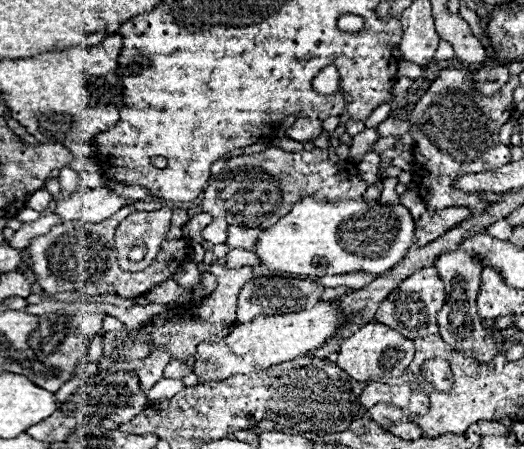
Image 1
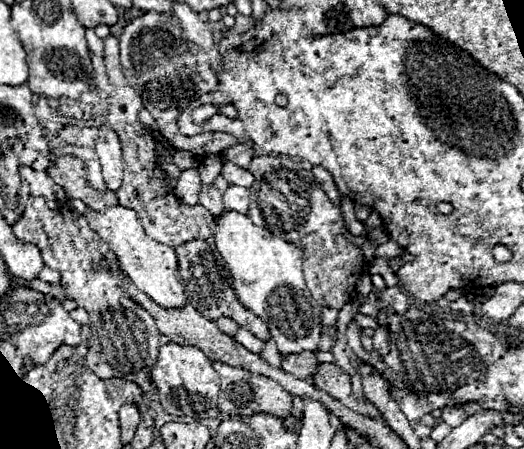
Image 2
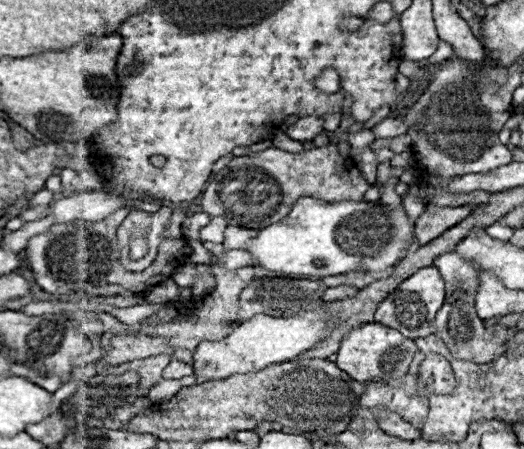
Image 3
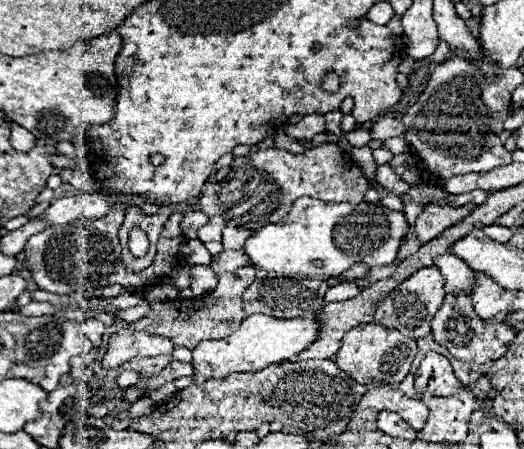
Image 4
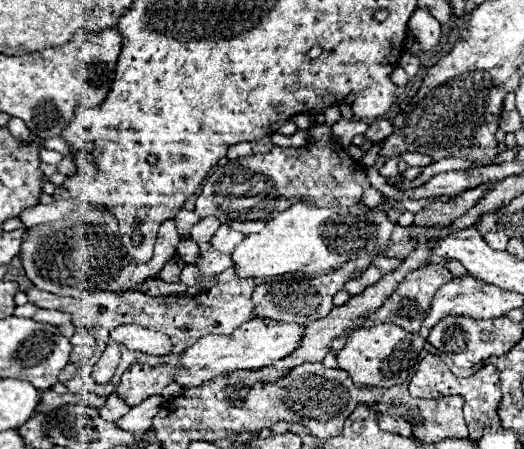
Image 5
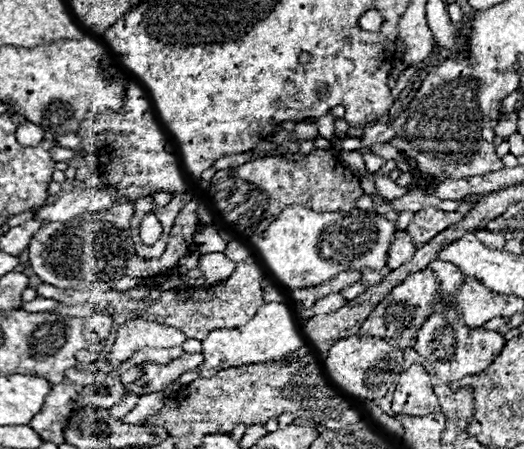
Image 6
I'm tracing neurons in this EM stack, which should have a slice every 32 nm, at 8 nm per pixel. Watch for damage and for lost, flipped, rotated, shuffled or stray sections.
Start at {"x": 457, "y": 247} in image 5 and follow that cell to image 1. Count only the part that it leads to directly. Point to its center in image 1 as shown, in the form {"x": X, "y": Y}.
{"x": 518, "y": 269}

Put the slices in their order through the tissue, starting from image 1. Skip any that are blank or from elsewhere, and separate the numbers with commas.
1, 3, 4, 6, 2, 5

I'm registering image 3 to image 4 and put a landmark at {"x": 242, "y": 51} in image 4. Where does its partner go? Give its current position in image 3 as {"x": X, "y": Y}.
{"x": 242, "y": 51}

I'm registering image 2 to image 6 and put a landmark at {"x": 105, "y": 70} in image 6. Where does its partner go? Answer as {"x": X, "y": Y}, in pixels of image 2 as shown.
{"x": 331, "y": 12}

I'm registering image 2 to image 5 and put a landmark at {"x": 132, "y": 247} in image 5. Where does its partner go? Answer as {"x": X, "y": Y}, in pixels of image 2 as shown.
{"x": 192, "y": 113}

